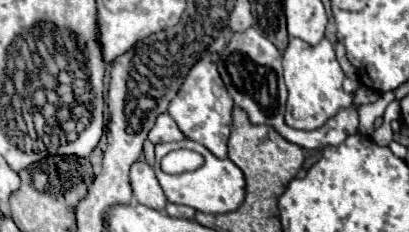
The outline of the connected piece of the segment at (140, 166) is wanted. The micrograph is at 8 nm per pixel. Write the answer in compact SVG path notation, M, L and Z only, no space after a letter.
M138 160L132 164L130 184L132 184L132 192L134 192L136 202L140 202L148 208L154 208L154 210L164 210L168 200L158 184L158 178L156 178L152 166L148 166L144 160Z

